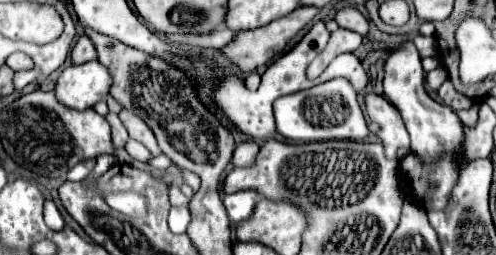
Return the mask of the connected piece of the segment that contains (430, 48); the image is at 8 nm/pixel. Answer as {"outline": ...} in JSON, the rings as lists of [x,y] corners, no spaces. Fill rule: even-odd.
{"outline":[[[416,35],[416,37],[414,37],[414,45],[418,47],[420,57],[430,57],[430,55],[438,53],[438,49],[436,49],[436,39],[434,39],[434,37]]]}

